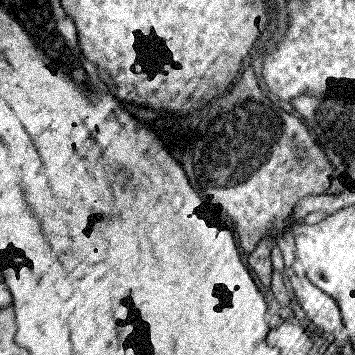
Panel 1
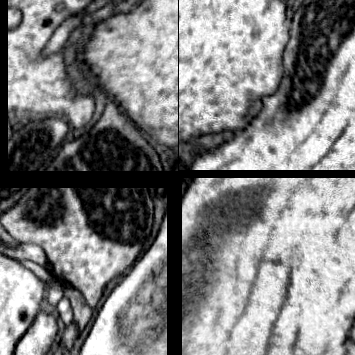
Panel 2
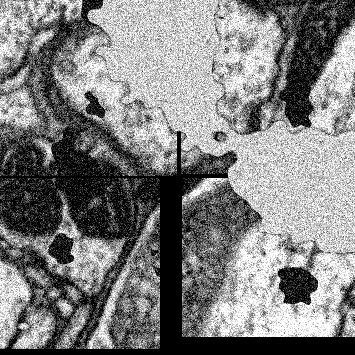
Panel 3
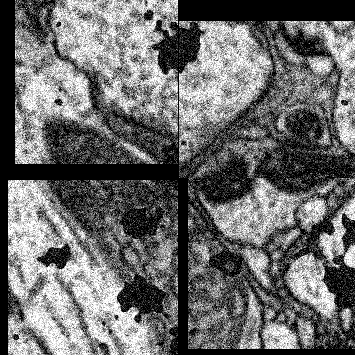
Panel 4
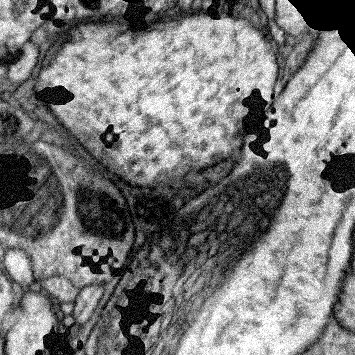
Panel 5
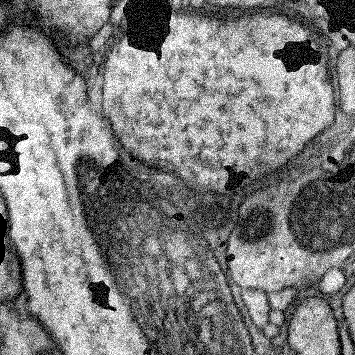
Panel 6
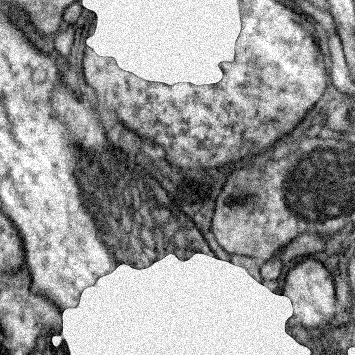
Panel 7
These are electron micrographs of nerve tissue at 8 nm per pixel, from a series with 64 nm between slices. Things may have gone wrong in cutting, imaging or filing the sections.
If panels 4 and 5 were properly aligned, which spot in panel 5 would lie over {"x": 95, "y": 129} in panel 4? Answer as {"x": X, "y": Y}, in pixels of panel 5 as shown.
{"x": 240, "y": 176}

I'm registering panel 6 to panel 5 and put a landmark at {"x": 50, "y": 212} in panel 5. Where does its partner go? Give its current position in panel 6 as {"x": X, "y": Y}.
{"x": 300, "y": 226}

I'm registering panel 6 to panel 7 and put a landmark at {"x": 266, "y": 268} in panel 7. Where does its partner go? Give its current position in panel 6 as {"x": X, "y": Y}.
{"x": 269, "y": 299}

